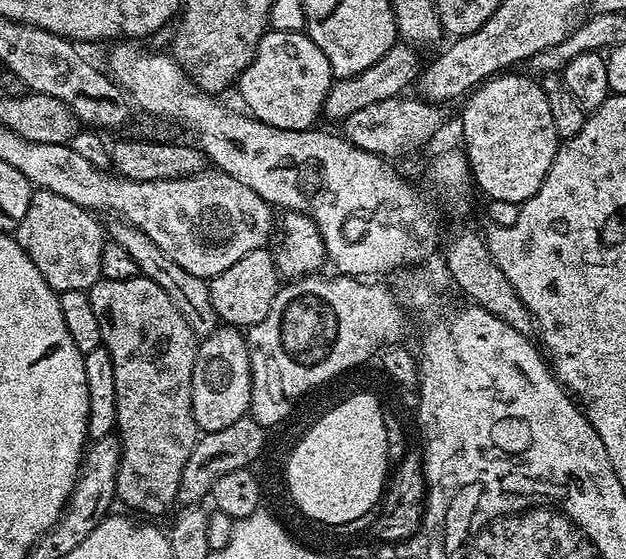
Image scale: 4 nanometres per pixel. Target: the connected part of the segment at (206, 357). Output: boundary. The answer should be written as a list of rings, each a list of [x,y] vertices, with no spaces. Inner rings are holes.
[[[217,326],[197,344],[191,401],[198,428],[202,432],[227,429],[227,425],[246,418],[252,388],[249,344],[246,336],[236,327]]]

